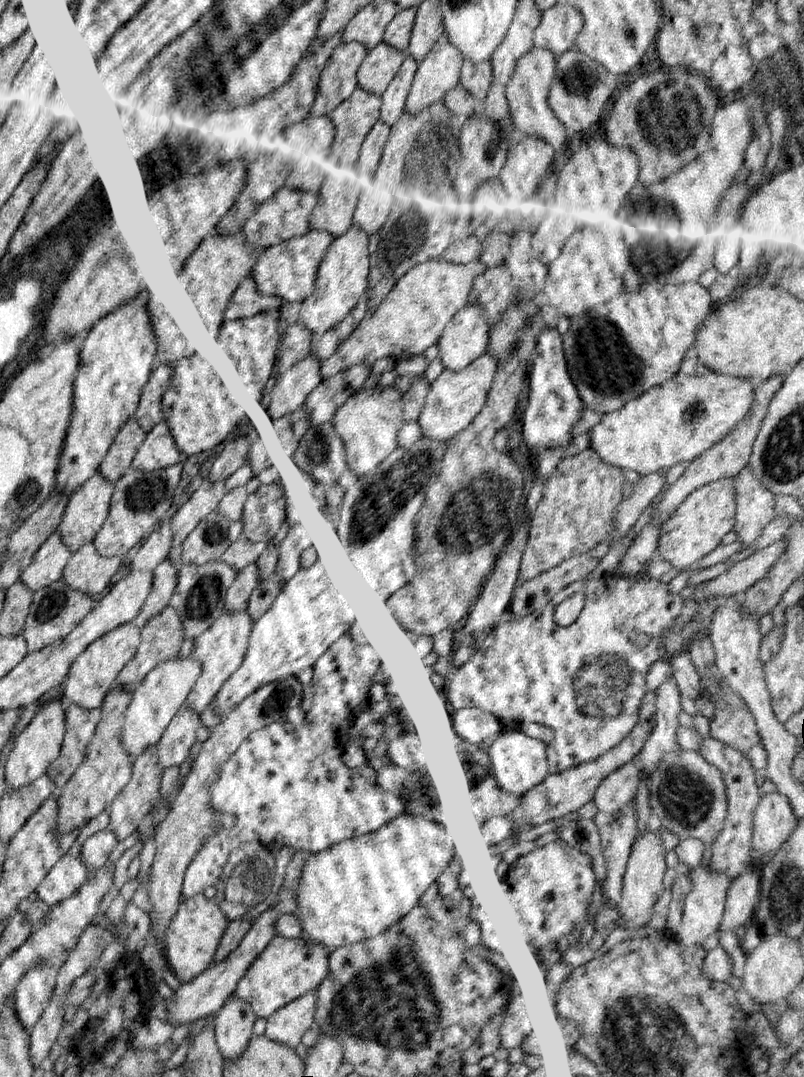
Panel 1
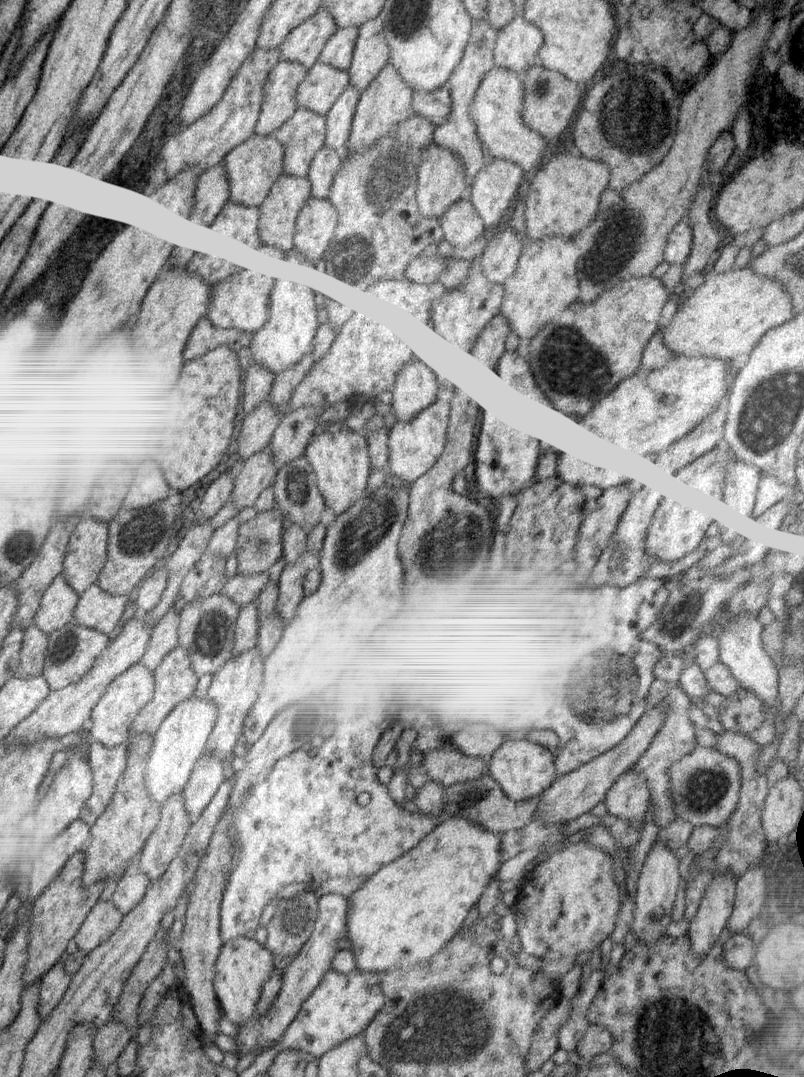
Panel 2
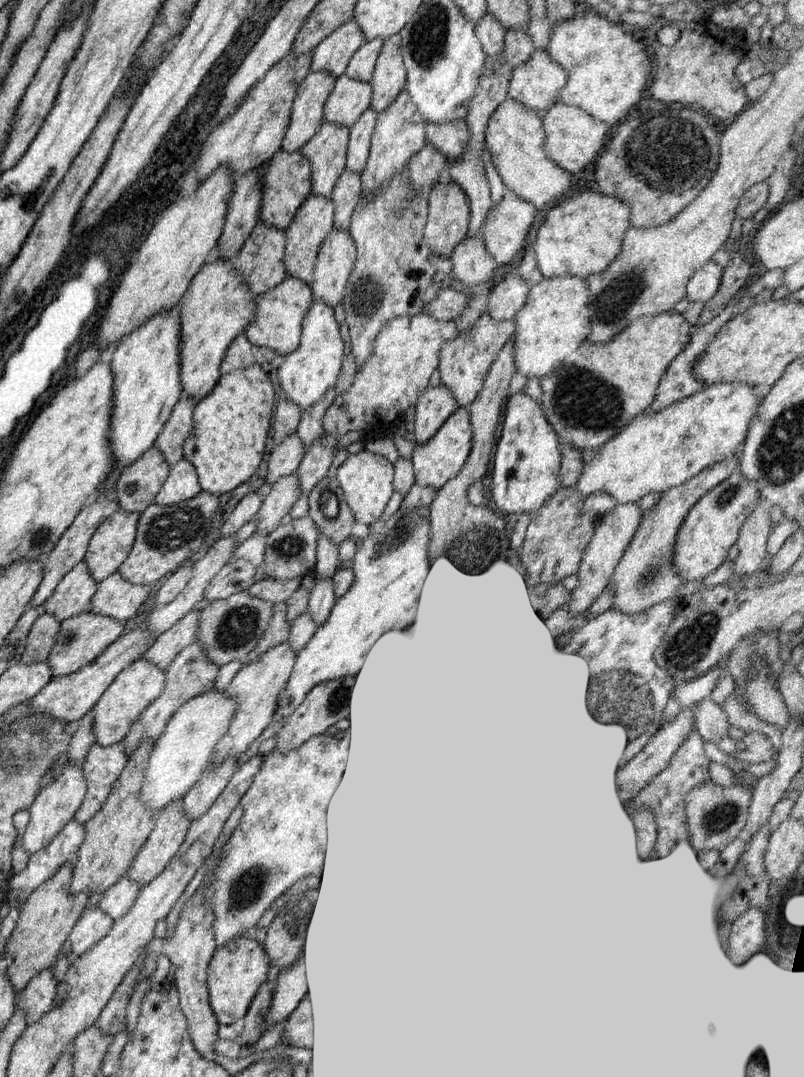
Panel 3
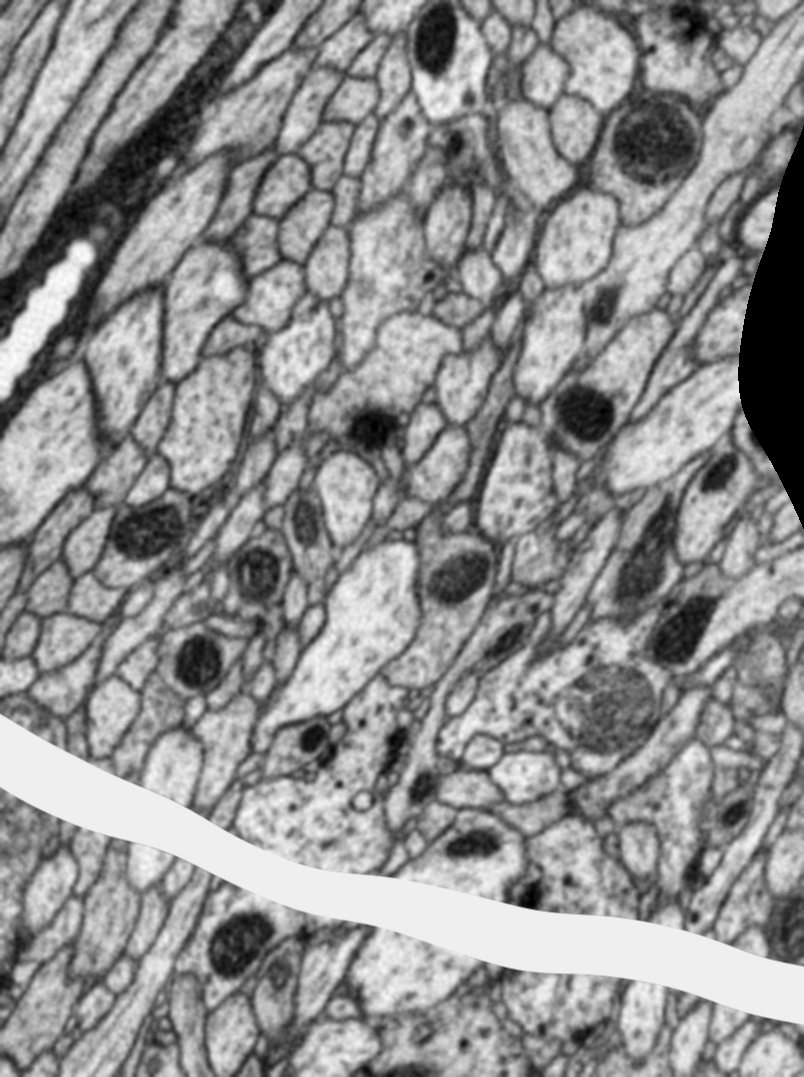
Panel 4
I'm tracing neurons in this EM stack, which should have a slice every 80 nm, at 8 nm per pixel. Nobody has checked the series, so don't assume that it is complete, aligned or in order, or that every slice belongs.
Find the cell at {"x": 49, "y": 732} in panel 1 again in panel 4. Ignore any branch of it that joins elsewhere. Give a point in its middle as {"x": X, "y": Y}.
{"x": 48, "y": 888}

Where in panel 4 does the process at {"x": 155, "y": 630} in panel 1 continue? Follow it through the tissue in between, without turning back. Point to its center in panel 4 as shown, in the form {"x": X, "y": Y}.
{"x": 163, "y": 707}

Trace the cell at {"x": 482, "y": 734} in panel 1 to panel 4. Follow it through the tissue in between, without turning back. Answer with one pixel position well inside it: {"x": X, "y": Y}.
{"x": 483, "y": 752}

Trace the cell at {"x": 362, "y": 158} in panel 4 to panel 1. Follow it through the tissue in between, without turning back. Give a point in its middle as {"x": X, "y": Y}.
{"x": 394, "y": 101}

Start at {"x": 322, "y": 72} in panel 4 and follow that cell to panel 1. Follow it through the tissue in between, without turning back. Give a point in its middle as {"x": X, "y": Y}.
{"x": 338, "y": 81}

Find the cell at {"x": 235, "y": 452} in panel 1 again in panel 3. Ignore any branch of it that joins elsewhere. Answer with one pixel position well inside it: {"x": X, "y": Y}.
{"x": 244, "y": 513}

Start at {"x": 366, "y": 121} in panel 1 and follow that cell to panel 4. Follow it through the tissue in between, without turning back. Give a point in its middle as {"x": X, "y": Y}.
{"x": 327, "y": 149}

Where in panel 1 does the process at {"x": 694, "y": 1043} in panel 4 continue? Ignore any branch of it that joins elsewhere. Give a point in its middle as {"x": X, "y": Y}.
{"x": 703, "y": 910}

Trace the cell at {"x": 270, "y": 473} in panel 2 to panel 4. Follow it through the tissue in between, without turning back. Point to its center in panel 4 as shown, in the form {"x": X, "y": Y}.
{"x": 250, "y": 511}

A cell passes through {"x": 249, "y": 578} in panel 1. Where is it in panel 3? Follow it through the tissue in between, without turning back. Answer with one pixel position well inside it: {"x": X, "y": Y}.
{"x": 277, "y": 632}

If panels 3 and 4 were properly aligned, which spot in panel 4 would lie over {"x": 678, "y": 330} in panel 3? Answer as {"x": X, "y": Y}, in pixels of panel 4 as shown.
{"x": 662, "y": 320}

